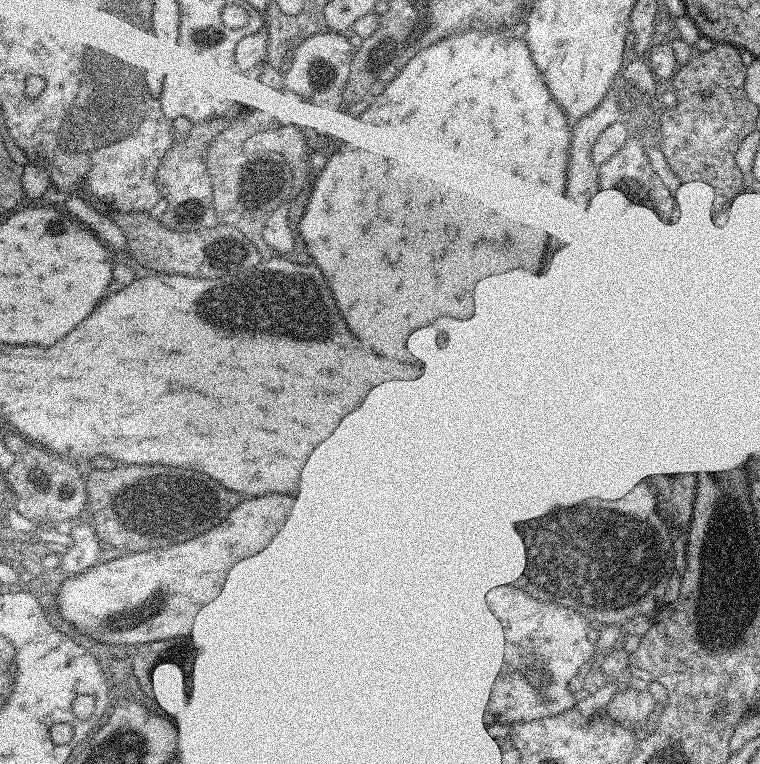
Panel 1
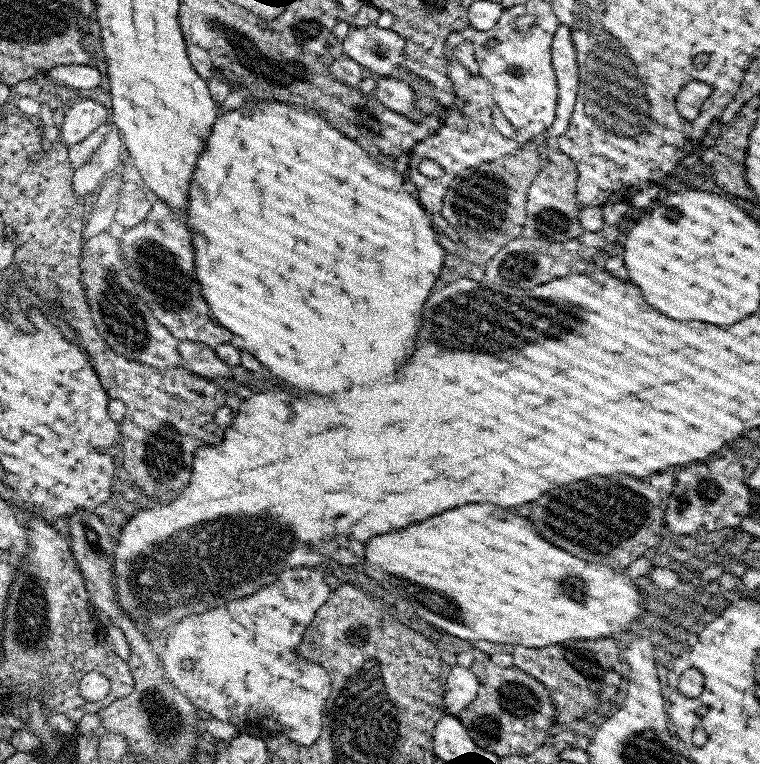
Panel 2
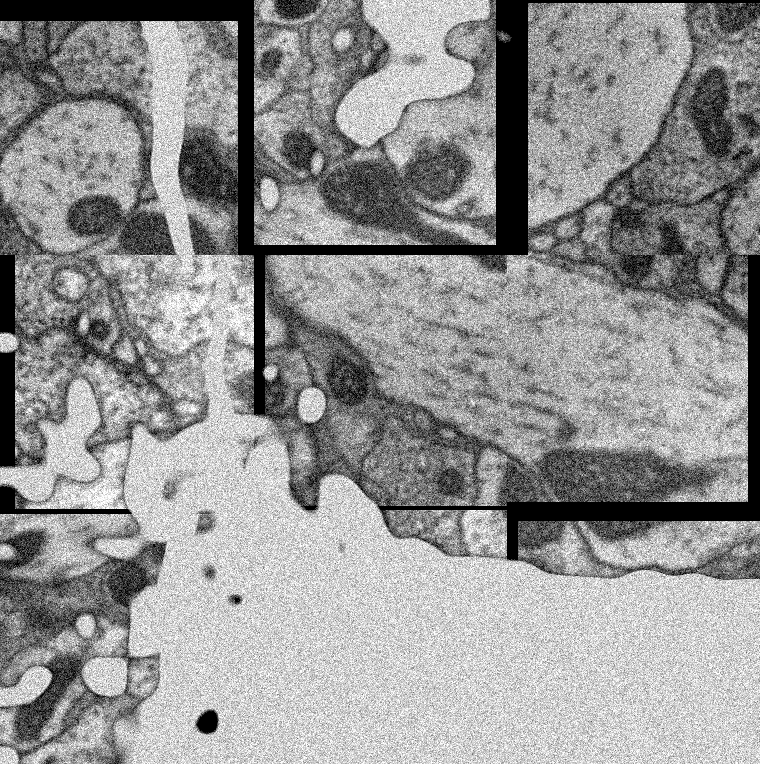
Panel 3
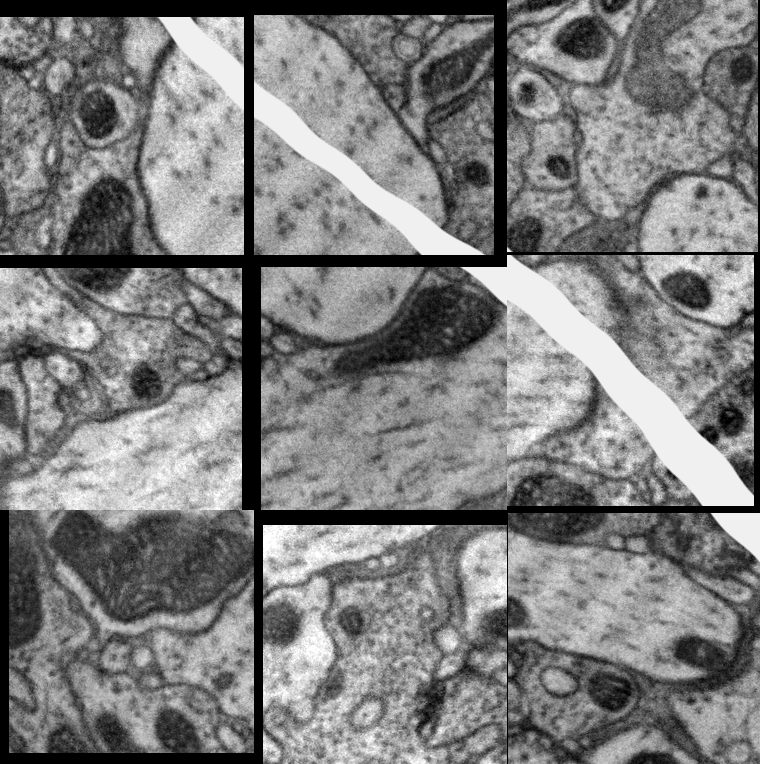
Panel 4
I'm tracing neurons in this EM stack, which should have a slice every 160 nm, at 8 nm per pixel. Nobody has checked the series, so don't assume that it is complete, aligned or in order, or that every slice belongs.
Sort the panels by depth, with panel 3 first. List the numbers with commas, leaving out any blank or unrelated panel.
3, 4, 1, 2

